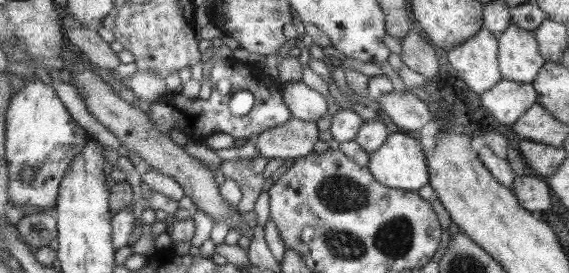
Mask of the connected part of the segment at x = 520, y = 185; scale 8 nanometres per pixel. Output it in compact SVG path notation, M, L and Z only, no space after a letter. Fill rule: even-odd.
M528 175L517 176L516 181L512 183L513 191L517 194L520 203L528 208L529 211L538 211L543 213L551 205L551 191L547 183L529 177Z

